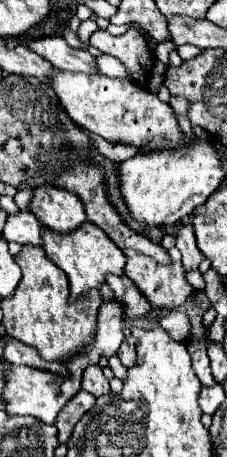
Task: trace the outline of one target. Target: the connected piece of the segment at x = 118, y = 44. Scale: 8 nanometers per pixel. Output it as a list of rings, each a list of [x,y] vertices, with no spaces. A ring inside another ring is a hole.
[[[130,29],[118,37],[110,35],[108,31],[96,31],[90,37],[90,45],[98,47],[106,55],[120,59],[130,73],[130,81],[144,85],[144,81],[154,65],[154,57],[148,49],[144,37],[138,31]]]

